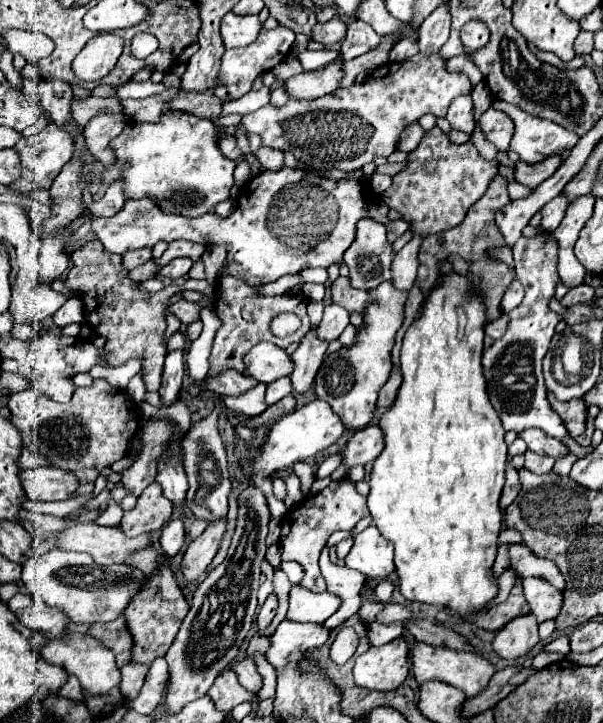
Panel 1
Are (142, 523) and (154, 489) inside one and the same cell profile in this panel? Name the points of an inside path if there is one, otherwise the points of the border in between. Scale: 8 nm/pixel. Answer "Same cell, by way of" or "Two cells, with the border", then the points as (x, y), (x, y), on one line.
Same cell, by way of (143, 518)

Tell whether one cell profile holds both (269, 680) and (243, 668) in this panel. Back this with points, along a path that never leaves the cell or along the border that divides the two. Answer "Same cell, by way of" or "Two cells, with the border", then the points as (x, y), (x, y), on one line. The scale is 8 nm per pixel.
Two cells, with the border (251, 658), (253, 661), (255, 661), (258, 667), (258, 671), (262, 676), (262, 687), (257, 690)

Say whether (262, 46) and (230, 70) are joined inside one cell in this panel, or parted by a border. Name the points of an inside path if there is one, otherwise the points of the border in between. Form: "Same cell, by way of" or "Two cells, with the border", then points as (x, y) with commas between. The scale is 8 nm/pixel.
Same cell, by way of (250, 64)

